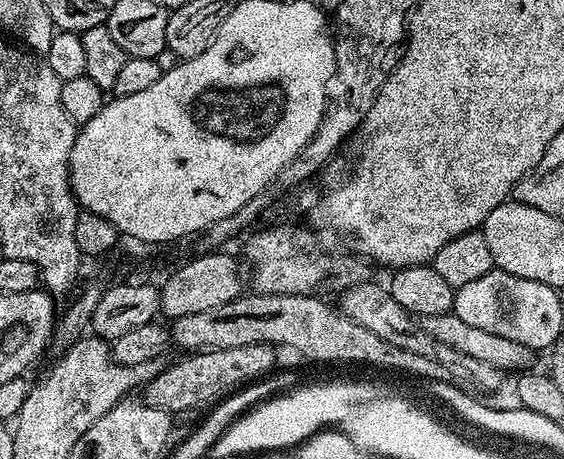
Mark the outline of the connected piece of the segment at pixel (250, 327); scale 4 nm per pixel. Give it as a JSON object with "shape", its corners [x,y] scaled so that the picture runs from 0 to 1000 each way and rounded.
{"shape":[[[429,638],[415,656],[401,656],[401,664],[387,664],[387,673],[363,673],[360,682],[337,682],[337,691],[316,691],[303,697],[301,739],[307,749],[326,760],[348,765],[378,765],[379,760],[408,760],[452,747],[480,747],[491,758],[520,756],[534,765],[546,782],[562,782],[567,791],[654,791],[660,800],[690,800],[695,808],[725,808],[730,817],[754,817],[759,826],[785,828],[791,802],[777,786],[759,784],[754,776],[727,769],[727,760],[713,760],[677,734],[670,725],[656,725],[642,708],[621,699],[594,667],[573,660],[573,649],[550,643],[456,643]]]}

